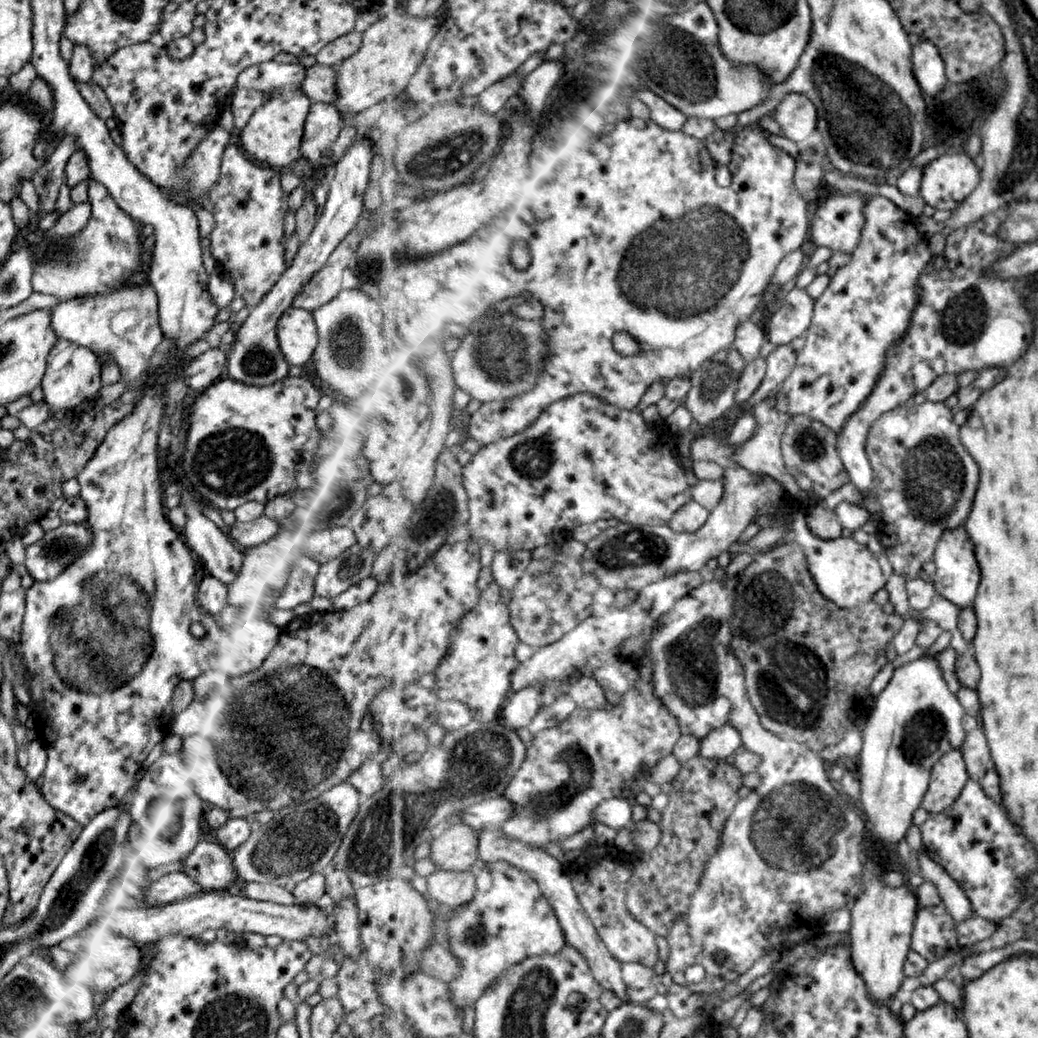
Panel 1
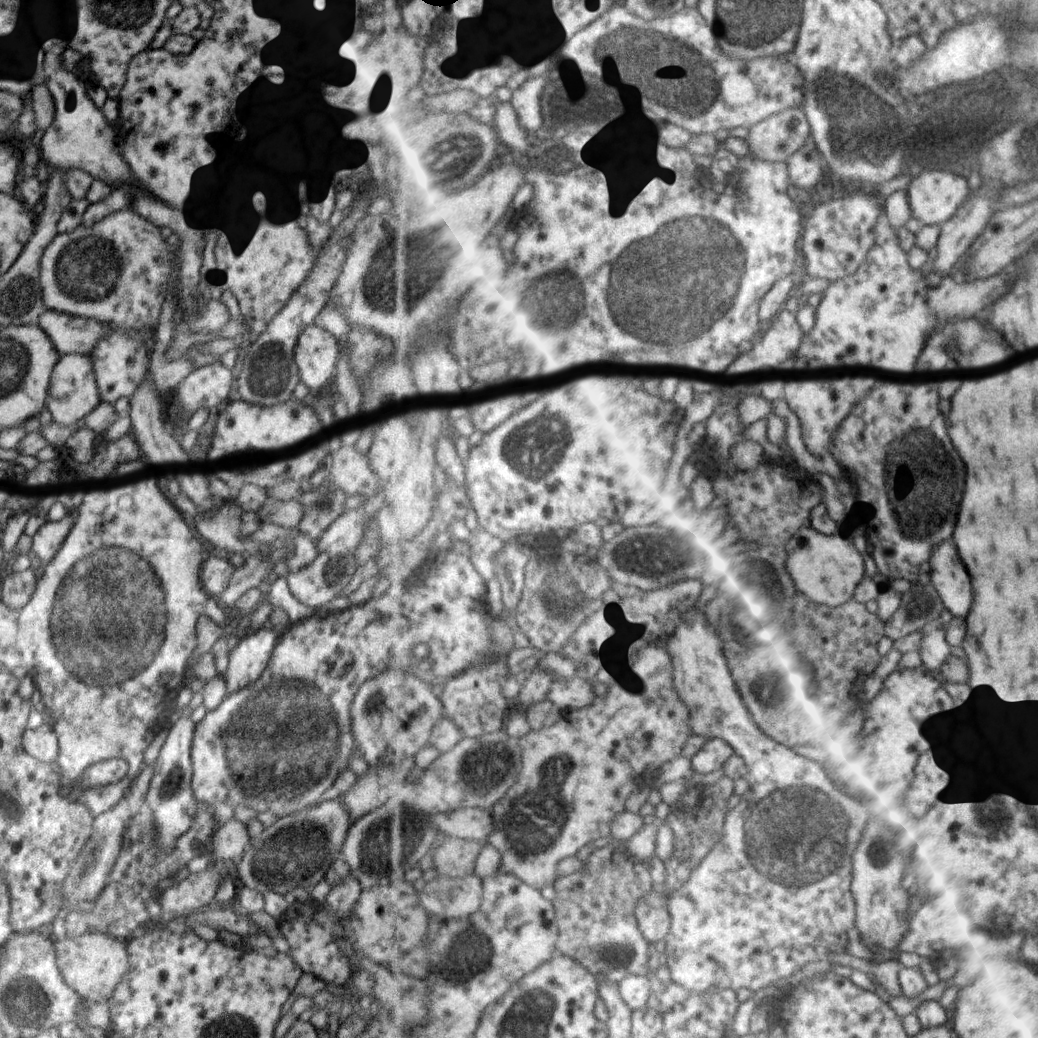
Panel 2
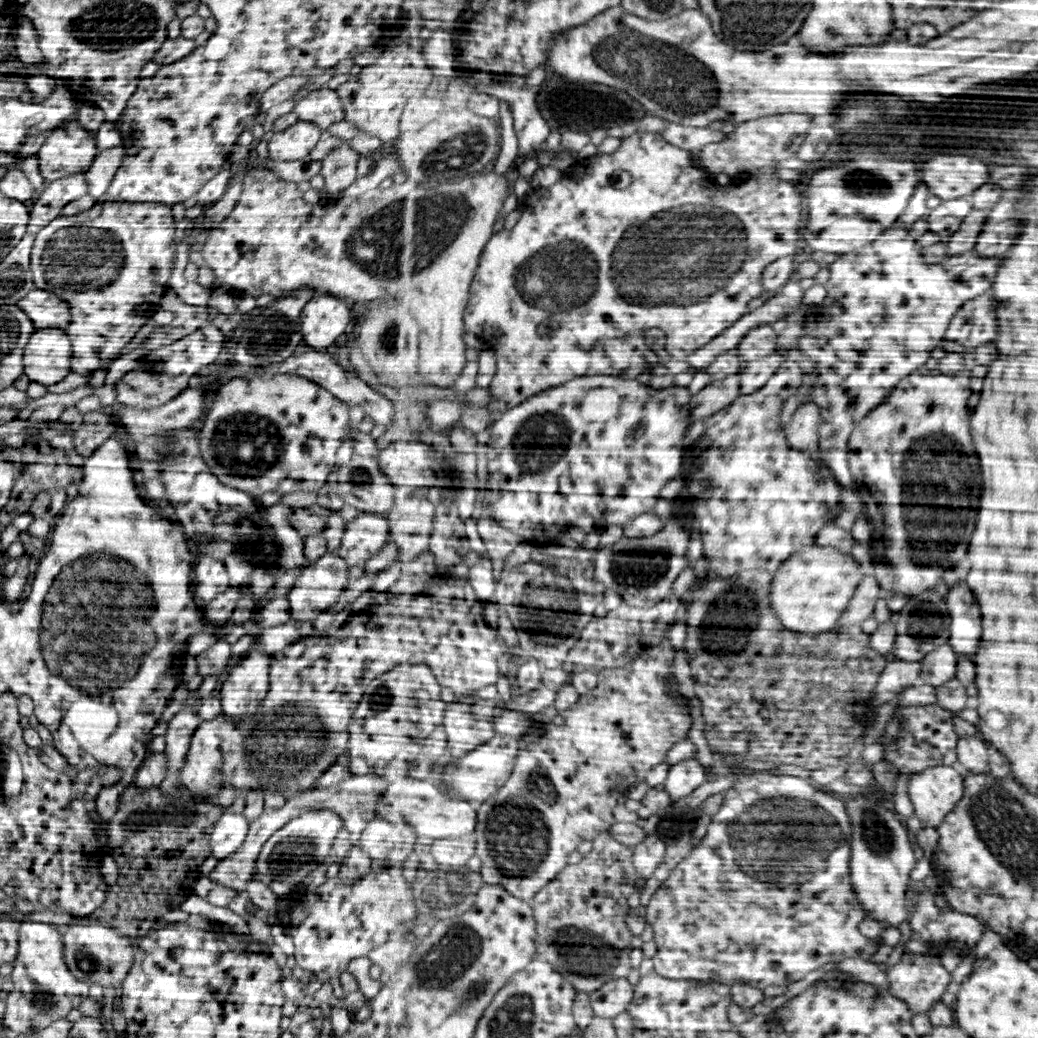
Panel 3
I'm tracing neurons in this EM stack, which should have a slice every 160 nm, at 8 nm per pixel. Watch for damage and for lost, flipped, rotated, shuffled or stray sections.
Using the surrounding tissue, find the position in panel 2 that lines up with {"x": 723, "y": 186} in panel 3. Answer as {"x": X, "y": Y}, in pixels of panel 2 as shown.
{"x": 722, "y": 198}

